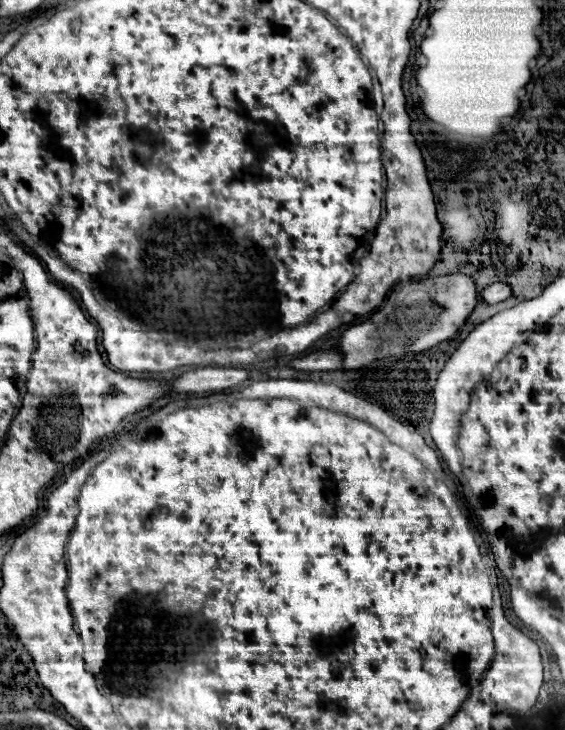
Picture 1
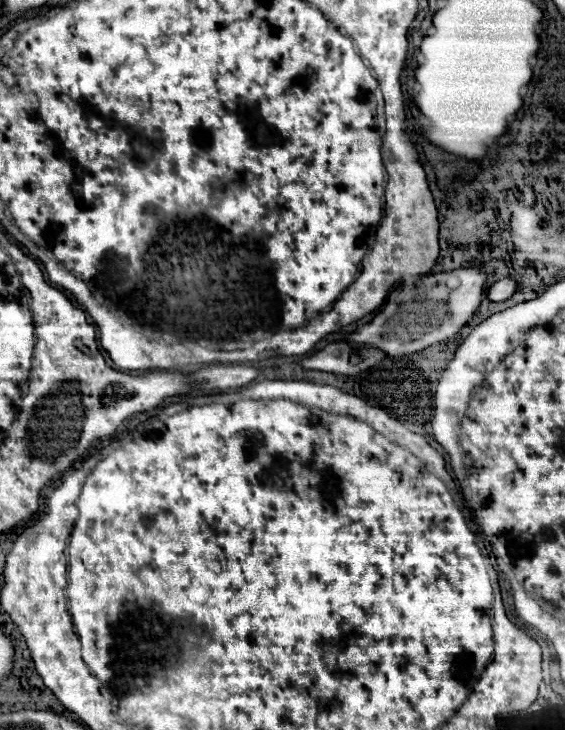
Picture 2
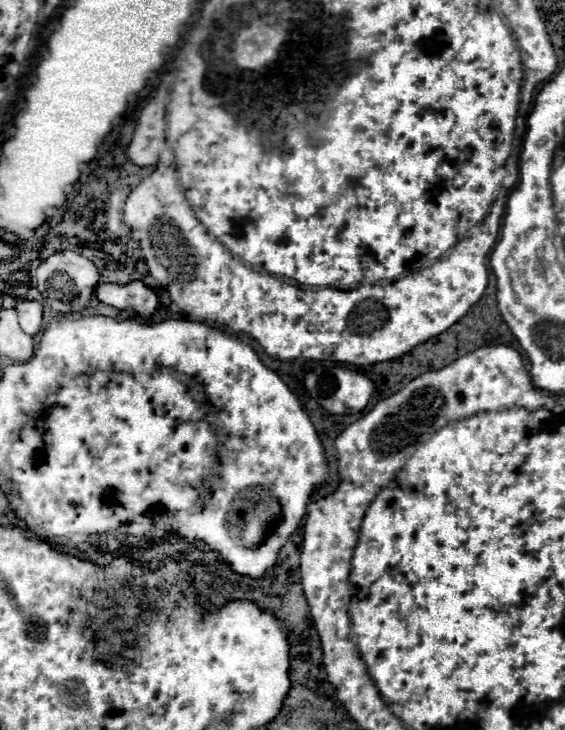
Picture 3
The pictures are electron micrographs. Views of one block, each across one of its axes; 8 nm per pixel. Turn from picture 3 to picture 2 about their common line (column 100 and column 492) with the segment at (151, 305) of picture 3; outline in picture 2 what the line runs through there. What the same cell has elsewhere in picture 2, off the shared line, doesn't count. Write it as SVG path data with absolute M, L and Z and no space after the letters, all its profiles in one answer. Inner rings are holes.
M506 278L506 280L494 282L494 284L486 290L486 296L488 296L488 300L492 300L492 302L502 302L502 300L510 298L514 292L516 292L516 284Z

